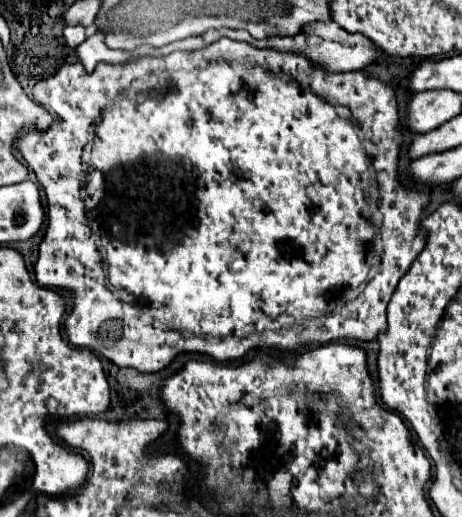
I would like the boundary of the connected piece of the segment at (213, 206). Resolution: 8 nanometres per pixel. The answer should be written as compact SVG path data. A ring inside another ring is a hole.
M221 38L201 50L173 52L171 56L165 56L163 59L159 56L143 56L129 64L97 64L97 68L93 72L85 72L83 64L79 64L79 62L65 64L65 68L61 68L61 72L35 84L33 100L55 116L55 122L47 130L29 130L27 134L23 134L17 140L17 148L19 148L21 156L25 158L29 168L37 174L37 180L41 182L41 186L47 194L49 226L47 226L45 238L39 246L35 278L37 278L37 284L41 284L45 288L67 290L69 296L73 298L71 314L65 320L65 334L73 346L101 354L107 360L111 360L113 364L117 364L119 368L135 368L137 372L149 374L149 372L165 370L175 360L177 354L205 354L205 356L213 358L215 362L231 362L231 360L243 358L249 350L257 350L257 348L275 348L275 350L283 350L283 352L295 352L301 346L329 344L333 340L371 342L379 336L379 332L385 332L387 304L389 304L401 276L409 270L411 262L417 258L417 254L425 246L425 236L421 230L421 216L423 216L425 208L429 206L427 192L409 190L399 180L397 160L399 160L399 152L403 146L403 134L399 128L399 110L397 110L395 90L389 84L381 82L375 76L369 76L363 70L337 72L337 74L325 72L317 66L311 66L307 62L305 54L277 52L277 50L269 50L269 48L253 48L251 44L245 44L245 42ZM125 88L129 88L129 92L125 92L125 96L119 96L117 100L113 100L119 94L119 90L125 90ZM103 102L113 102L113 104L109 104L109 108L105 108L105 112L101 112ZM337 108L349 108L351 118L339 116ZM357 126L363 130L366 138L371 140L378 150L378 154L372 158L372 165L375 168L375 181L379 184L379 206L377 208L383 214L383 224L381 224L379 232L385 242L385 248L381 254L379 274L365 286L365 290L355 300L351 300L349 290L359 288L367 280L367 274L371 268L371 264L367 262L367 252L369 252L369 244L377 236L377 226L373 222L373 210L369 206L371 158L367 154L365 144L359 138ZM91 142L93 142L93 148L91 148L89 162L95 164L97 170L101 168L101 172L105 176L105 192L89 196L89 200L95 200L95 202L89 202L89 204L93 204L93 206L89 206L89 216L91 216L91 226L95 230L97 246L91 238L89 226L85 226L85 206L81 200L81 186L85 184L85 174L81 168L81 164L83 164L81 154L83 154L83 148ZM101 256L103 256L109 284L115 290L107 290L107 286L105 286L105 272L103 272ZM319 316L323 316L323 328L317 328L317 332L309 332L307 336L299 336L297 342L265 342L267 332L281 332L283 328L305 324L305 320L315 320ZM225 338L233 338L239 342L221 342Z

